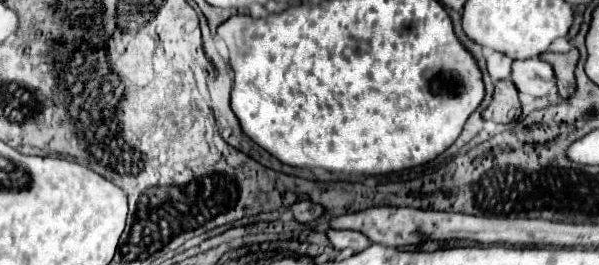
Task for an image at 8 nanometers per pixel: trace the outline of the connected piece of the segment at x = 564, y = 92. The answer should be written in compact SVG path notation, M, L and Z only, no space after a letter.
M571 49L567 53L541 53L539 57L553 67L559 95L563 99L571 97L575 93L575 75L573 75L573 71L575 71L575 65L577 65L577 59L579 59L579 51Z

